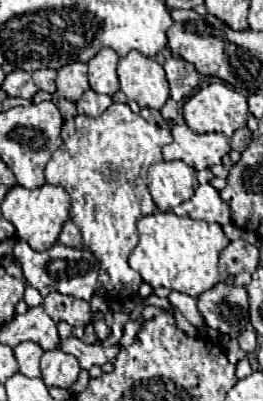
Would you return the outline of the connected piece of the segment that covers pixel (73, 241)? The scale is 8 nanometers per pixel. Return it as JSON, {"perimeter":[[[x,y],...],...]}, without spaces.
{"perimeter":[[[67,221],[67,223],[63,225],[63,231],[61,231],[61,235],[59,235],[57,241],[59,241],[61,245],[65,245],[65,247],[73,247],[73,249],[81,249],[81,247],[83,247],[81,231],[73,225],[73,221]]]}

